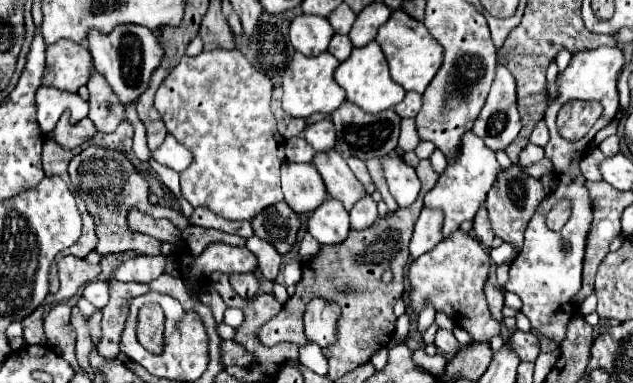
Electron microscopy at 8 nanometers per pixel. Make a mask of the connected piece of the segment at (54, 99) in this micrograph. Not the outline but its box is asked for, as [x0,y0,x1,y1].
[35,86,87,134]

